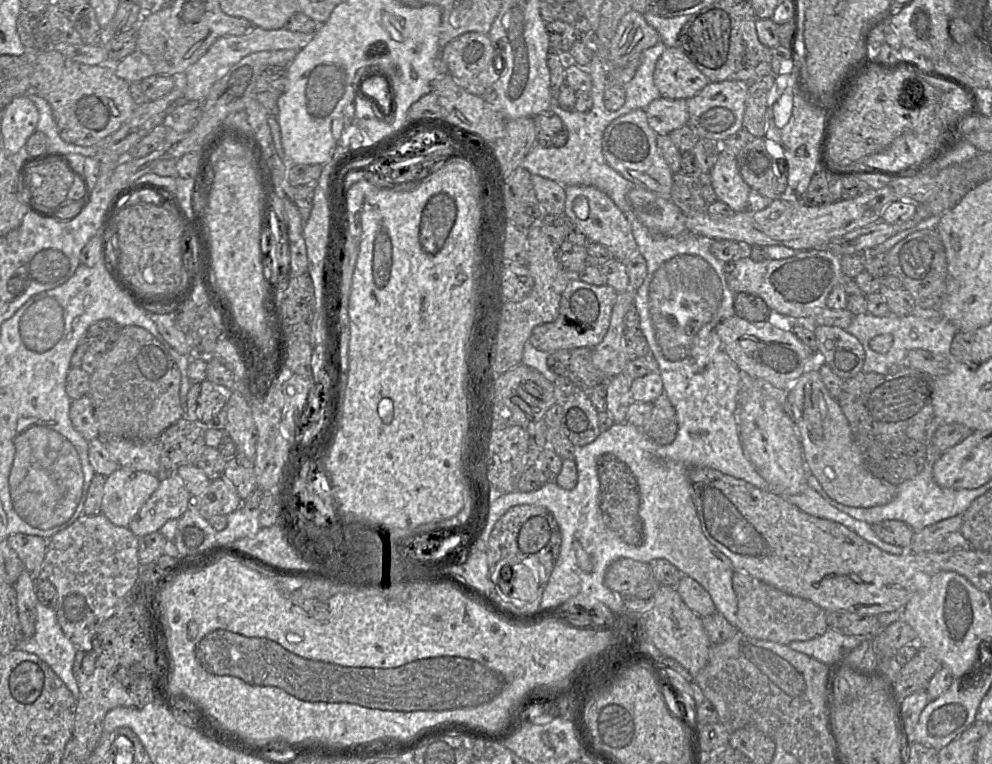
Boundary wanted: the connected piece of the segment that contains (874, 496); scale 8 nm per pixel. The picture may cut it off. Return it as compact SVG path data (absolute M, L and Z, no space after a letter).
M819 369L805 371L788 389L787 398L794 405L791 417L795 421L807 471L817 478L832 499L849 507L868 508L885 505L895 498L897 485L880 480L866 468L861 451L853 438L849 421L838 400L829 393L823 383Z

